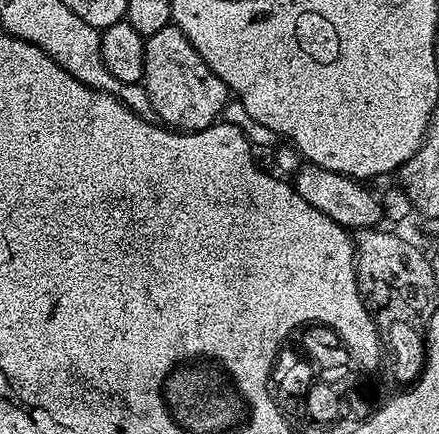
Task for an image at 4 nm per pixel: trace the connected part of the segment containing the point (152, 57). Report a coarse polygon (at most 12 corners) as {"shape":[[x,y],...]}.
{"shape":[[170,24],[147,36],[141,84],[180,132],[222,119],[228,88]]}

